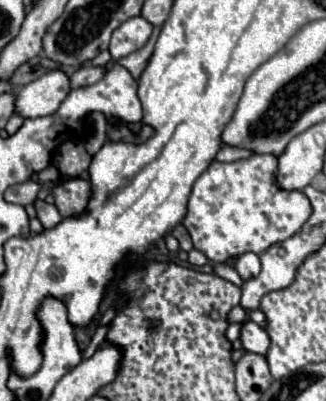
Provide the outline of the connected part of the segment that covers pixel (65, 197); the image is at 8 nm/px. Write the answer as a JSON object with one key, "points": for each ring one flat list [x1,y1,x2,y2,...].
{"points":[[62,177,62,181,66,181,66,183,52,191,60,215,62,217,78,217,78,215,86,213,86,207,88,207,90,195,92,195,90,183,80,177,76,177,76,179]]}

